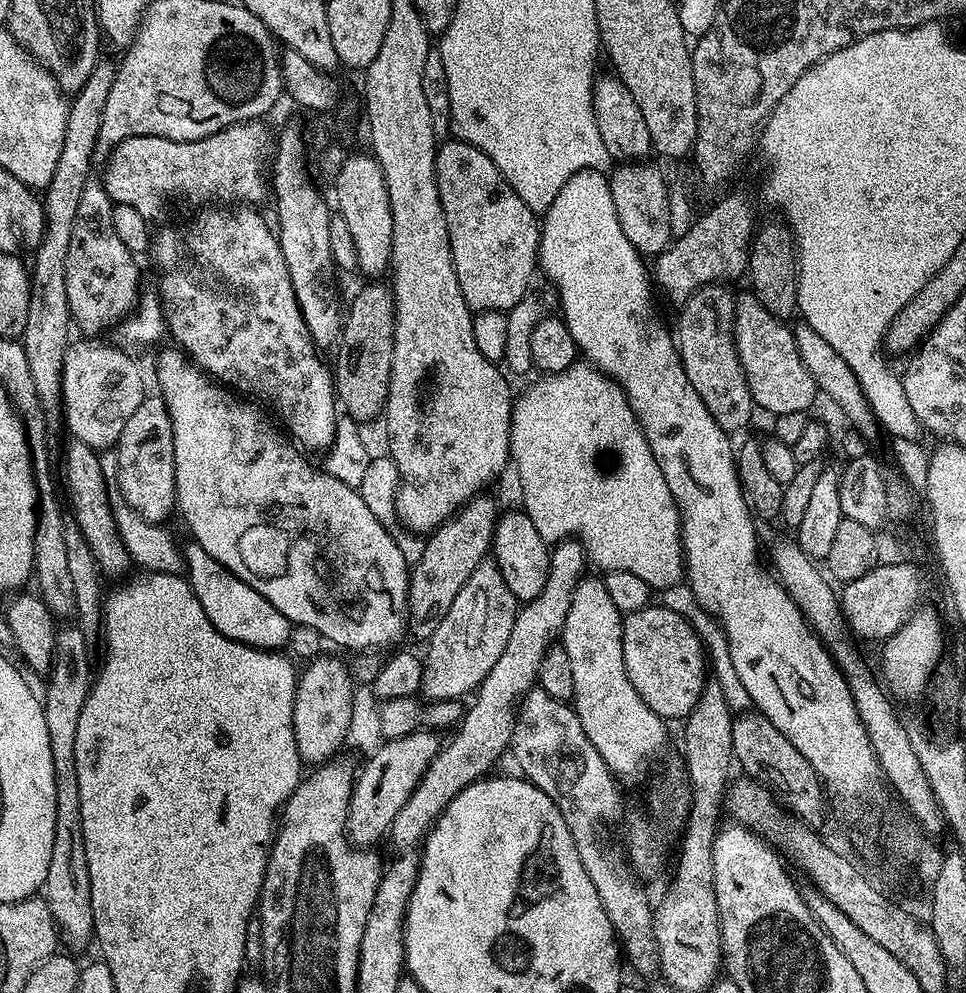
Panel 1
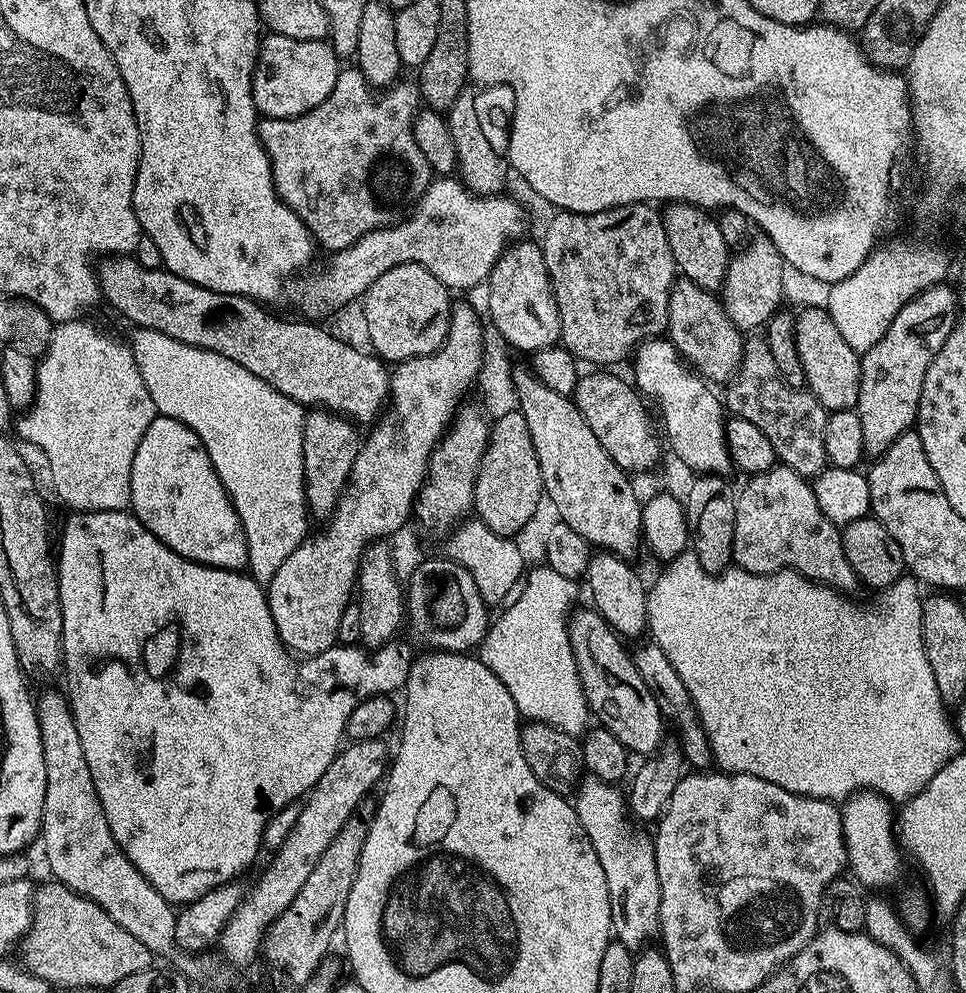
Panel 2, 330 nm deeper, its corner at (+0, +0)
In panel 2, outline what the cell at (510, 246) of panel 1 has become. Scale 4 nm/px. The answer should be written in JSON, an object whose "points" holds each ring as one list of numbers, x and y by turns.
{"points":[[525,238,508,248,498,258,494,270,488,276,490,304,487,319,498,333,517,352,531,354,551,348,560,339,560,319,552,279,546,266,543,247,531,238]]}

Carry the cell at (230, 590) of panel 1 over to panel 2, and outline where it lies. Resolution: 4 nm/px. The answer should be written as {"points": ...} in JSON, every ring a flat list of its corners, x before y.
{"points":[[162,415,152,420,134,452,130,490,132,514,180,557,232,571,247,567,248,547,241,519,210,462,209,452,184,423]]}

